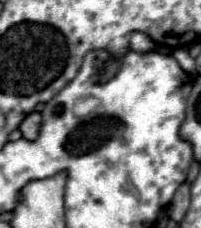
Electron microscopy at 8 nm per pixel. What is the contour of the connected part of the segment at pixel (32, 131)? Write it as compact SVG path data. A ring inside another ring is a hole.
M31 112L23 118L23 122L19 124L19 130L27 140L35 140L39 136L39 126L41 126L41 114Z

